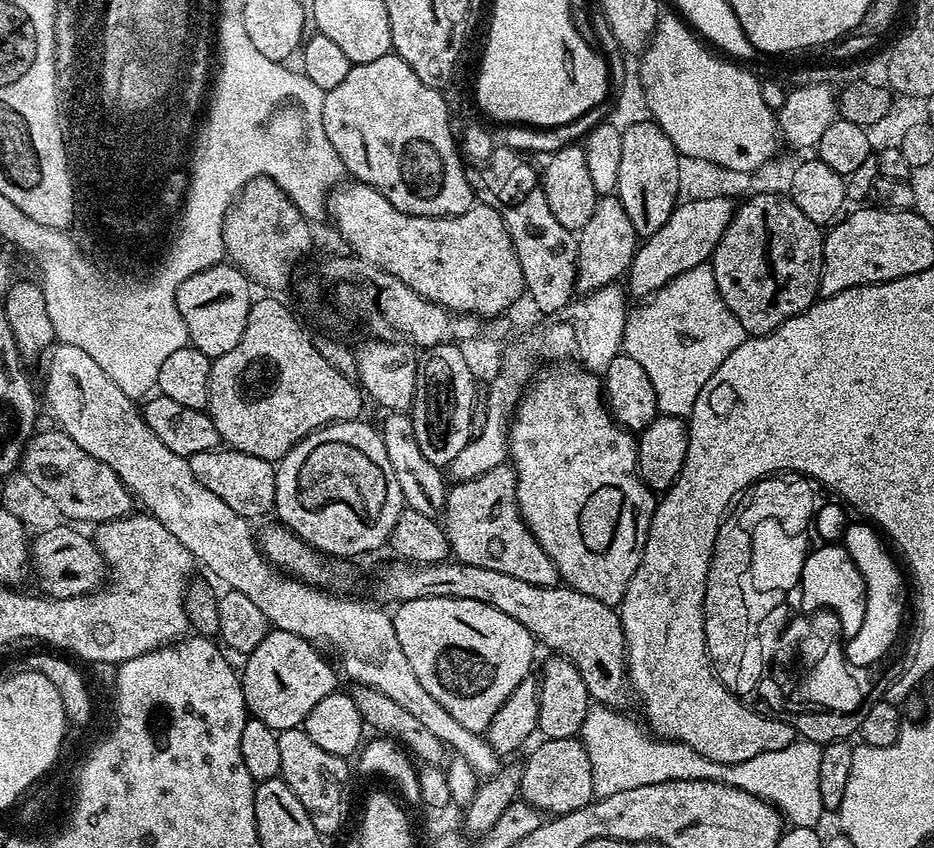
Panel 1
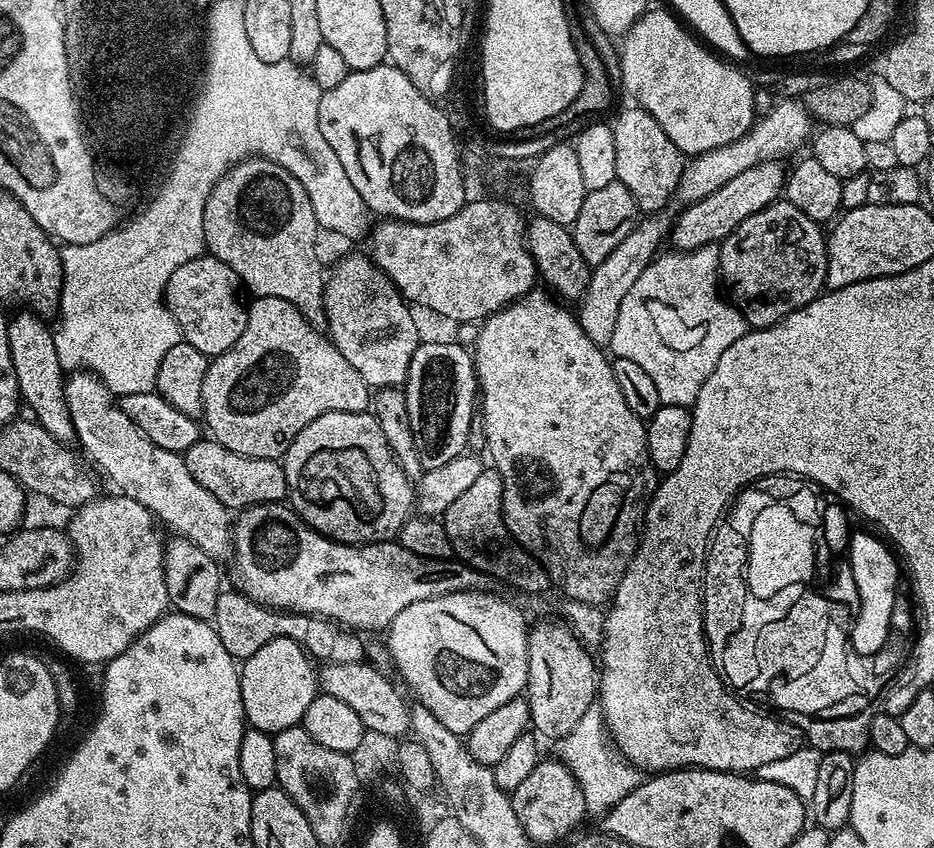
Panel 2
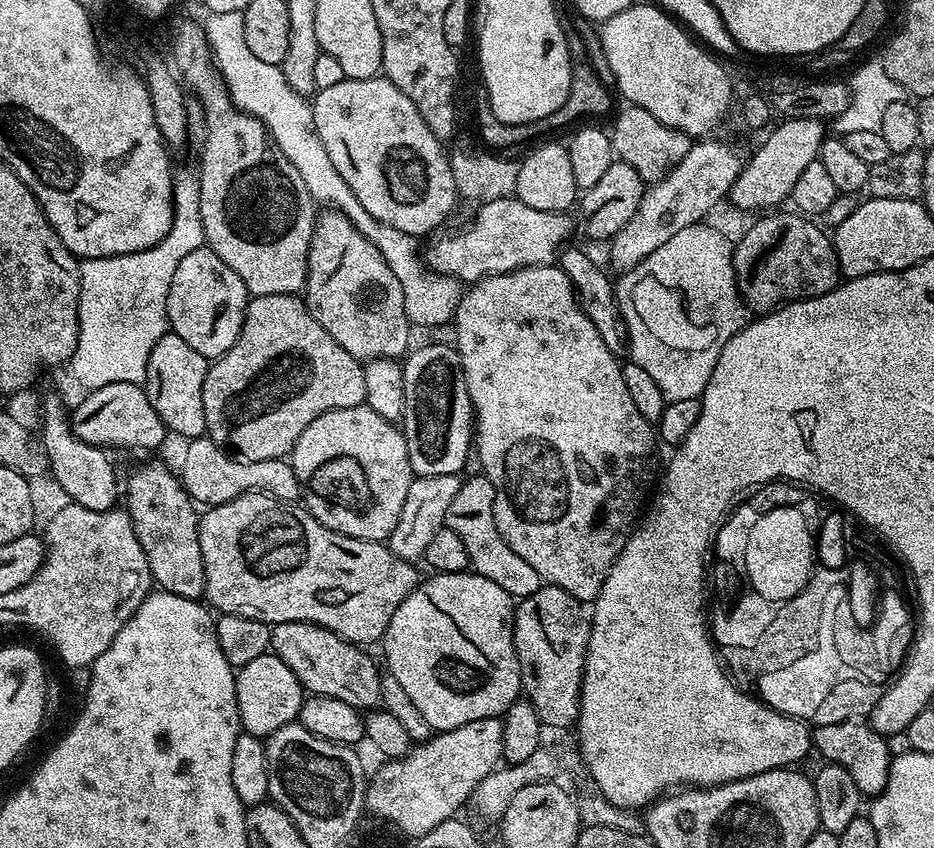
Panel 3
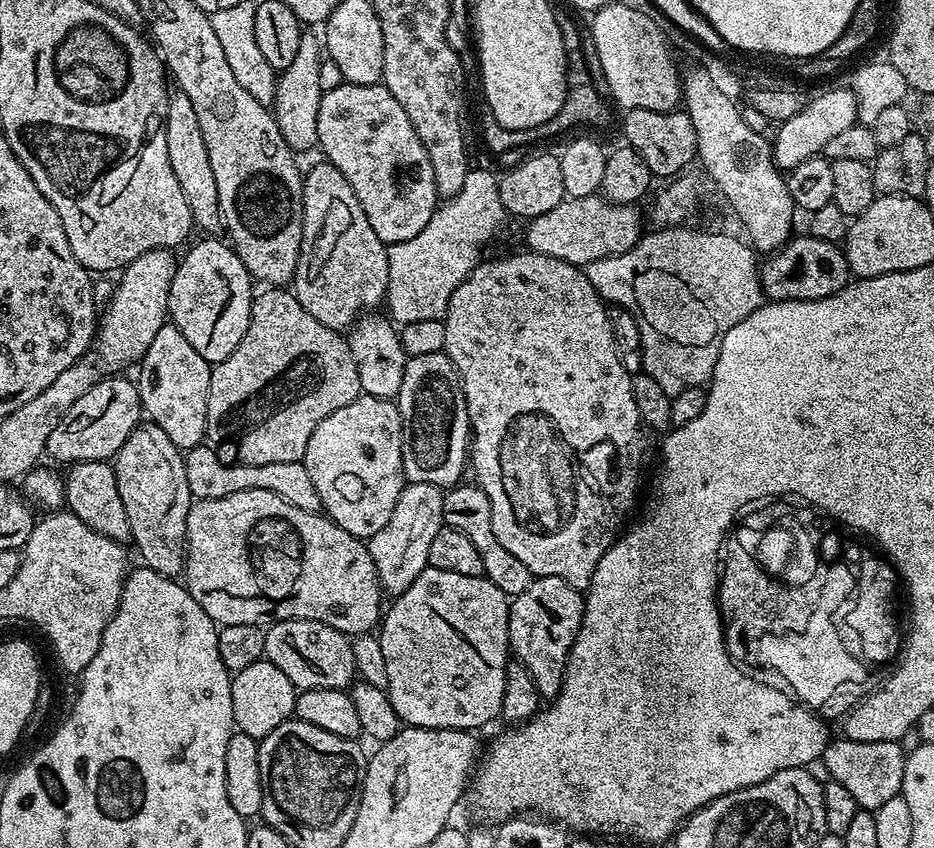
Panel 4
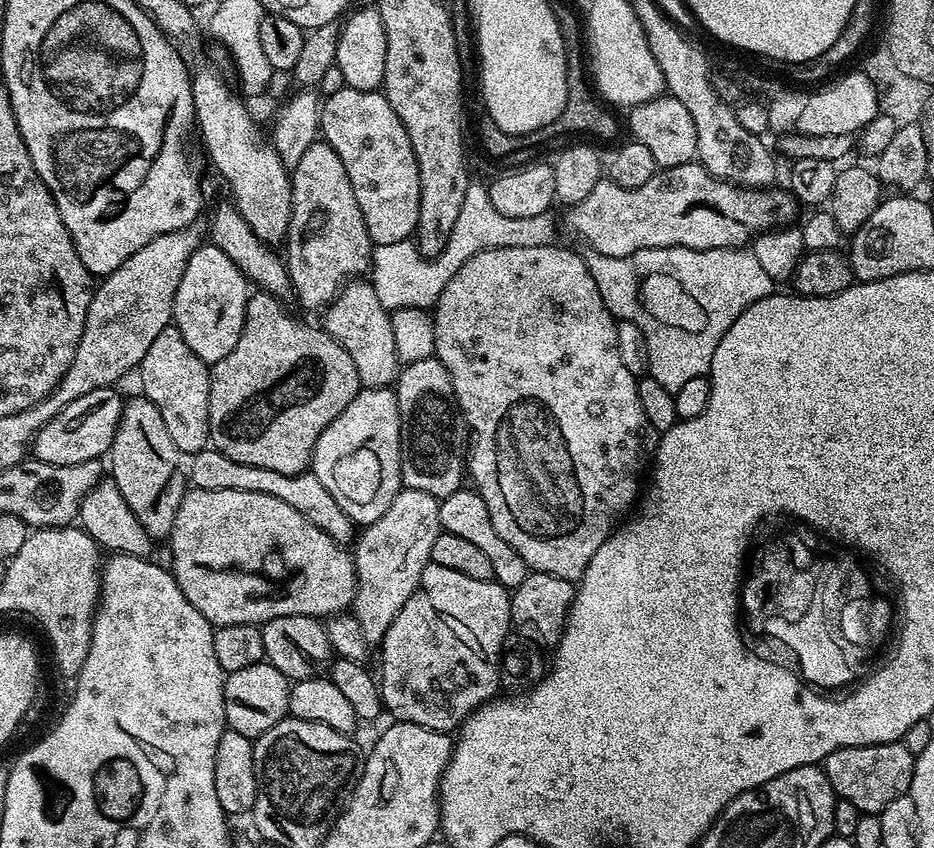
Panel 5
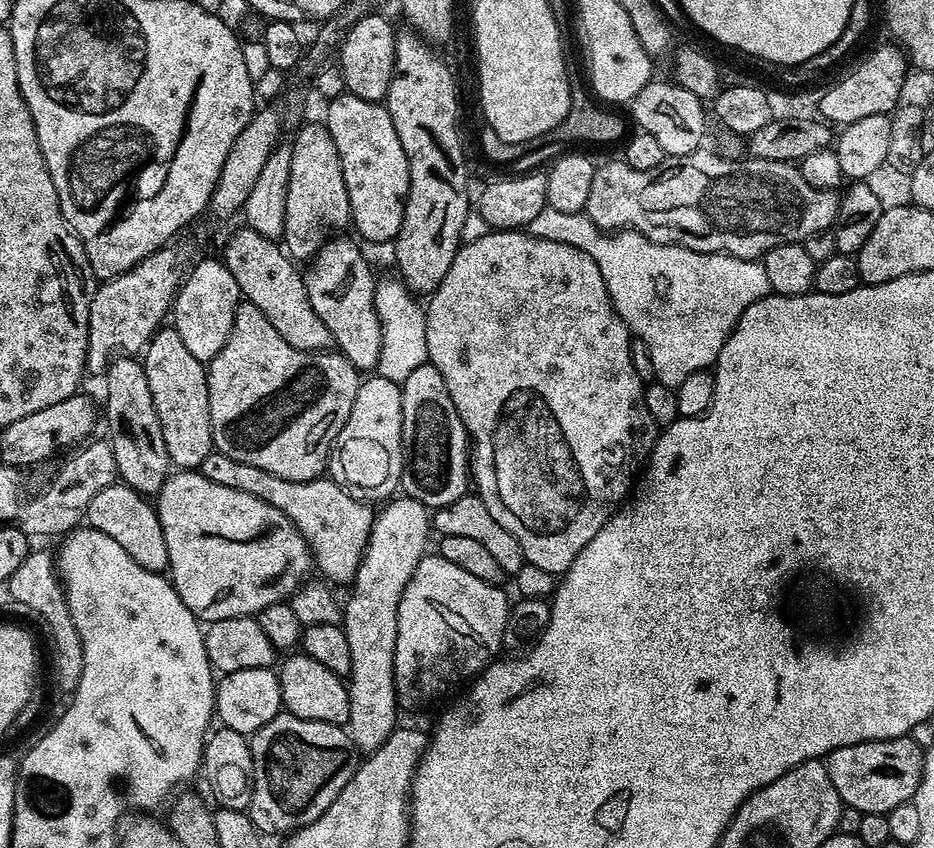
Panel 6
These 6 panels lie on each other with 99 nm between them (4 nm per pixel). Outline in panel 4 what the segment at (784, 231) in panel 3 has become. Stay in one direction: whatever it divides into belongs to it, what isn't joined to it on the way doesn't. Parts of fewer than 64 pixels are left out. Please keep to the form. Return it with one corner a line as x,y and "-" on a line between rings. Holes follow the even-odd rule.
809,234
793,235
792,239
771,253
768,260
759,265
760,284
769,301
774,300
817,300
832,296
850,282
848,259
839,243
823,241

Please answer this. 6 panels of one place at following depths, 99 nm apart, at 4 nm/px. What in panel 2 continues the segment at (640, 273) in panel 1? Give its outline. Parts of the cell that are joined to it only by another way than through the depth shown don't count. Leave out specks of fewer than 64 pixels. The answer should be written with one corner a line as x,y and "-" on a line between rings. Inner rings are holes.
761,162
750,166
750,170
742,170
738,178
730,178
726,186
714,190
714,194
706,194
706,198
695,200
687,205
681,216
675,217
670,233
675,247
680,250
707,248
725,240
731,232
750,214
762,210
767,204
772,204
783,193
785,169
780,169
776,162

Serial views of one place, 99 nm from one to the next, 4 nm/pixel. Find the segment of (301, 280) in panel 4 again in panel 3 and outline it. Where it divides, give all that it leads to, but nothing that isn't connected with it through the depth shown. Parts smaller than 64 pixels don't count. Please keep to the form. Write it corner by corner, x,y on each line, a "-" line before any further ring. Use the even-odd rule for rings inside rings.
324,210
316,217
316,225
312,231
312,241
308,251
308,277
304,279
303,295
309,312
316,321
350,354
361,362
369,360
396,360
409,351
408,331
410,325
408,316
404,313
404,291
390,266
386,262
381,245
367,240
358,229
352,225
348,216
340,212

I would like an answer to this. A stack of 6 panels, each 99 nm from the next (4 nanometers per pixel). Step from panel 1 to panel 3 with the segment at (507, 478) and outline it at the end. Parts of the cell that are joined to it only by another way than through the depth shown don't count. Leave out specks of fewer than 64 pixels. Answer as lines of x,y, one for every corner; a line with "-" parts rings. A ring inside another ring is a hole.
477,474
465,479
458,494
454,494
454,499
450,501
450,510
446,510
444,522
447,528
454,530
454,534
458,534
458,538
462,538
471,571
482,578
490,578
494,586
502,586
508,596
521,601
537,592
542,581
538,570
534,570
526,558
518,558
518,554
510,550
506,538
502,538
494,518
495,497
496,488
488,476

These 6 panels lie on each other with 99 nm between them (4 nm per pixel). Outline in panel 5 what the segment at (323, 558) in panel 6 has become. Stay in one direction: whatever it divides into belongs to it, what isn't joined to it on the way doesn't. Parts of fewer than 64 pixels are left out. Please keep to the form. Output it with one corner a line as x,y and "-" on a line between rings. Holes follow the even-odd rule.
211,446
195,453
189,460
192,461
189,464
187,461
186,476
192,488
246,490
258,494
270,494
274,498
282,498
282,502
286,502
286,506
294,506
294,510
298,510
298,514
302,514
310,522
314,522
314,526
318,526
318,530
330,534
330,538
334,538
337,542
348,542
344,540
350,539
349,541
351,541
353,539
352,519
338,506
338,502
334,502
334,498
330,498
326,486
322,486
322,482
318,482
318,478
311,470
299,472
297,476
278,474
278,470
262,470
262,466
246,466
242,462
234,462
234,458
226,458
226,454
222,454
217,448

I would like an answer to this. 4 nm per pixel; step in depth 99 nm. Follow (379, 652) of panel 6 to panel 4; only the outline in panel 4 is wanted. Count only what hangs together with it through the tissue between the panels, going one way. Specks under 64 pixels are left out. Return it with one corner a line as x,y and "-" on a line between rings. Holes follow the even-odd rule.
426,482
405,483
394,506
394,514
390,514
390,522
386,522
386,526
382,526
378,534
367,537
366,540
368,553
385,593
404,592
410,582
414,582
414,578
422,574
422,570
428,567
430,542
442,527
445,527
444,492
438,486

